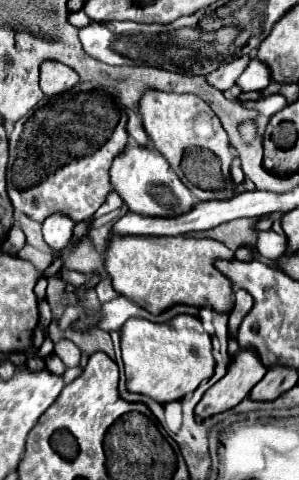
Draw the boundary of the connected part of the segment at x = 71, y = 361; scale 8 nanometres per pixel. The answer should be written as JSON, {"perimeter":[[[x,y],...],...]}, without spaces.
{"perimeter":[[[61,339],[57,345],[55,345],[55,353],[61,357],[61,361],[71,367],[71,365],[79,365],[79,359],[81,359],[81,351],[75,343],[71,343],[69,339]]]}

